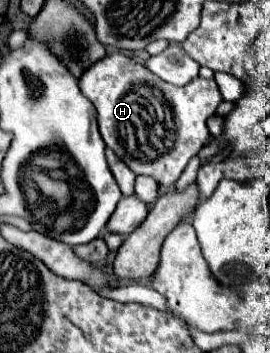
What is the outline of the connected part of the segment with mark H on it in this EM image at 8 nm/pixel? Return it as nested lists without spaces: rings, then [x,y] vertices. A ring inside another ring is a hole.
[[[113,53],[97,61],[79,79],[81,93],[95,105],[99,131],[109,149],[135,173],[149,175],[159,185],[173,185],[185,165],[211,139],[207,119],[223,101],[215,79],[195,77],[183,87],[157,79],[135,59]]]

